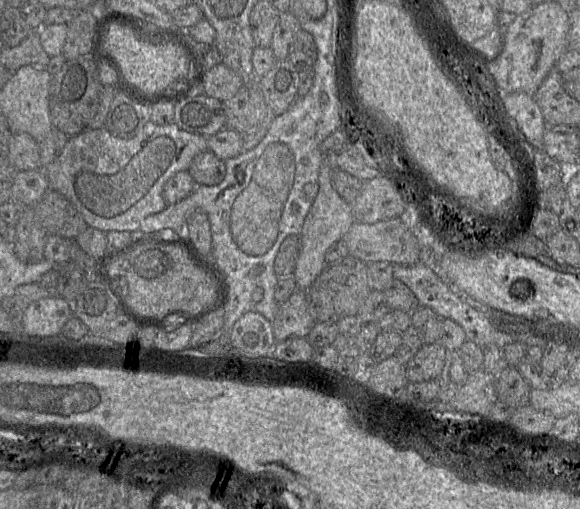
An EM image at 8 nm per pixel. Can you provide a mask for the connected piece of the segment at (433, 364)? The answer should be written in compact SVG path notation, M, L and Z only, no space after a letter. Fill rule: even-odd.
M441 342L423 344L406 364L409 382L424 382L438 379L445 366L446 347Z

